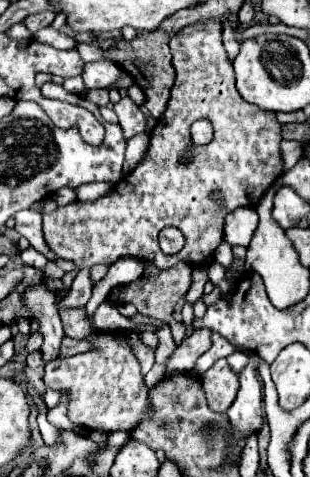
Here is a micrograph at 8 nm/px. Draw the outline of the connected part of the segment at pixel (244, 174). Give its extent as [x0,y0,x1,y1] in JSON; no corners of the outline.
[43,20,283,268]

